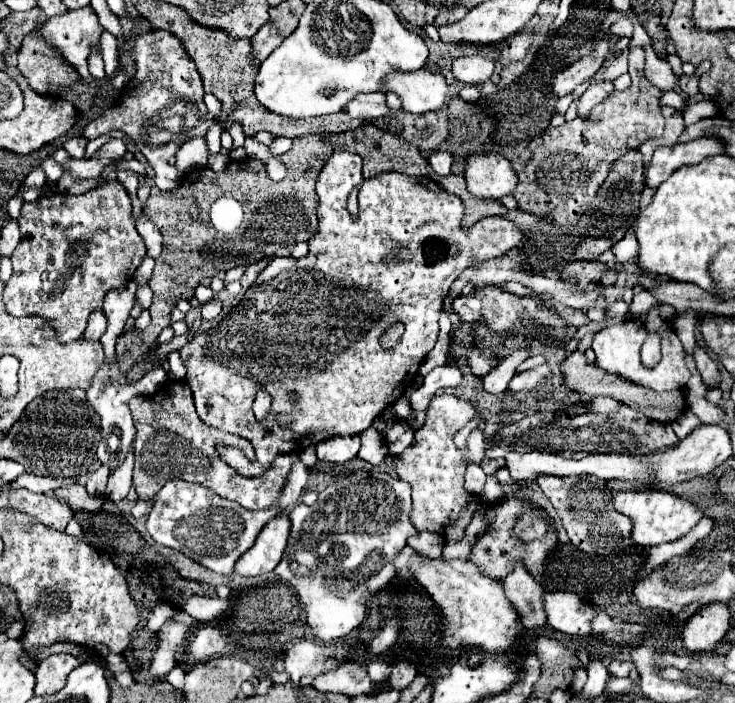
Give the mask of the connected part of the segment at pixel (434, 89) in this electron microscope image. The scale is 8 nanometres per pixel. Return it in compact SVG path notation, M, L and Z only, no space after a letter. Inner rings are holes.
M428 70L400 72L386 80L384 92L396 92L402 98L402 108L406 112L426 114L446 106L448 84L442 74L432 74Z

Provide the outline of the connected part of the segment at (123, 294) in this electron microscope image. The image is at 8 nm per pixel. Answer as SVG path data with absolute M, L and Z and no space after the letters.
M126 284L126 286L114 288L106 294L102 310L108 316L108 328L100 338L100 342L104 346L104 352L106 352L106 358L114 358L116 340L122 334L122 330L126 326L126 320L130 316L130 310L136 302L136 288L138 288L138 284Z

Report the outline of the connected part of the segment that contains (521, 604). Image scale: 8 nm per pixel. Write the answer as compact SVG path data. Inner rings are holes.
M516 560L512 564L512 572L506 578L502 578L502 588L506 592L506 598L522 614L522 624L526 628L544 626L546 622L546 614L542 612L544 590L528 572L528 568L522 564L522 560Z

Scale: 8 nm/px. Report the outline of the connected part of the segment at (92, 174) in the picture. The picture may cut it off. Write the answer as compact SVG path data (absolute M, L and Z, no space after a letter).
M92 156L92 158L64 162L64 170L70 170L74 178L86 180L86 178L98 178L98 174L102 174L108 164L110 162L104 160L104 158L100 158L100 156Z

